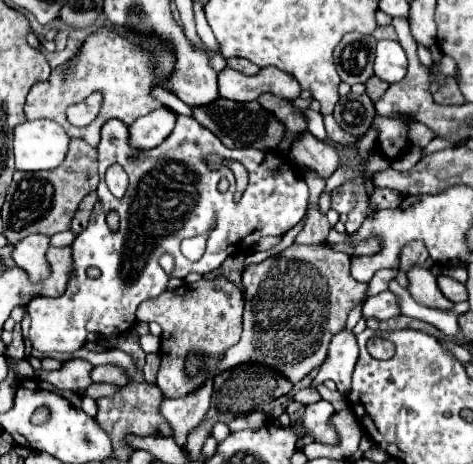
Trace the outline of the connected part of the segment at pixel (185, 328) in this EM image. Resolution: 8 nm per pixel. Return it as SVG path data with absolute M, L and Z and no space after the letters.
M225 278L197 280L175 290L165 290L157 298L145 300L137 308L137 320L157 322L161 326L161 368L157 386L163 398L179 398L199 390L215 372L227 348L241 338L243 294Z

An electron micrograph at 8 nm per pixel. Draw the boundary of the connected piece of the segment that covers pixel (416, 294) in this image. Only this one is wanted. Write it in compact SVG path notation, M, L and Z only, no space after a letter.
M411 268L407 270L409 278L409 292L415 302L437 308L437 310L453 310L453 302L447 300L441 290L437 288L437 278L427 268Z

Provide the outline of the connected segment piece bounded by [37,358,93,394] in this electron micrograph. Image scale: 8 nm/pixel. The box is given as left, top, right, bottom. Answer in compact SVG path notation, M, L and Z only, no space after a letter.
M73 358L73 360L63 362L59 370L51 370L51 372L39 370L39 372L37 372L37 378L53 384L55 388L73 390L73 392L83 394L85 388L91 384L91 378L89 378L91 368L93 368L93 366L91 366L87 360Z

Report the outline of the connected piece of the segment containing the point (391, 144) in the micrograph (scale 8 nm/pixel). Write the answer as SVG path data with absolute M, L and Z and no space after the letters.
M375 116L373 124L371 124L377 132L379 132L379 152L385 152L387 158L395 160L399 156L403 156L407 152L407 124L401 122L401 120L387 120L387 118L381 118L381 116Z

